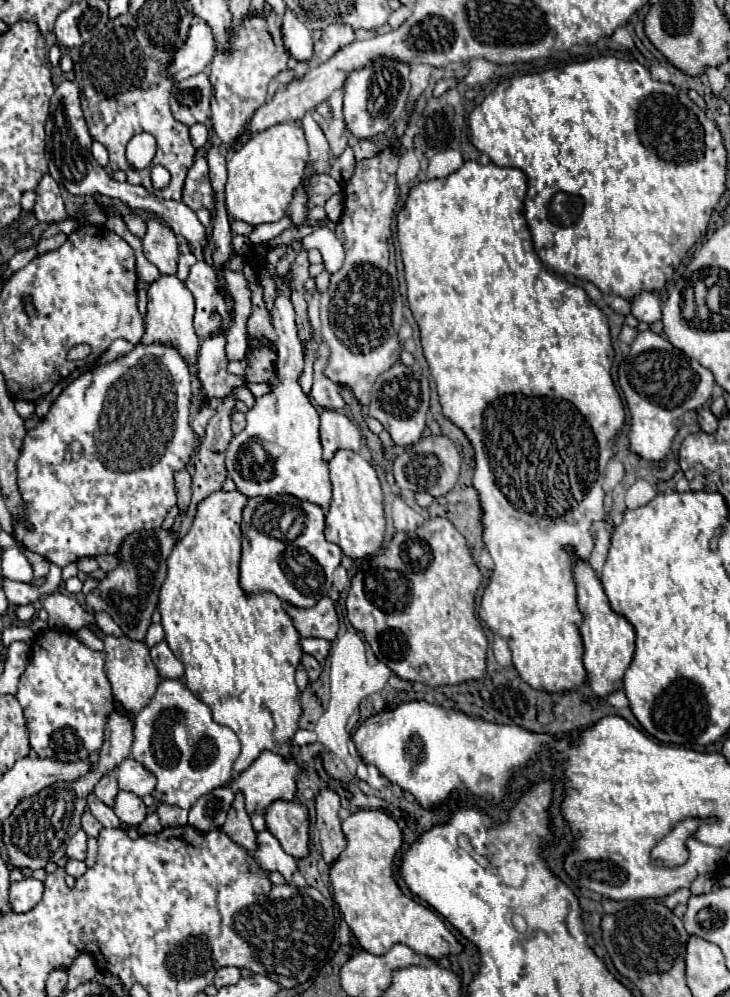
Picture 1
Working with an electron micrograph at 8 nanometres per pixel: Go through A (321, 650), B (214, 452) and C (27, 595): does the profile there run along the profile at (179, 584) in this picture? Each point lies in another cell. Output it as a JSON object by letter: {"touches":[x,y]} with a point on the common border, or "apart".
{"A":{"touches":[300,646]},"B":{"touches":[196,508]},"C":"apart"}

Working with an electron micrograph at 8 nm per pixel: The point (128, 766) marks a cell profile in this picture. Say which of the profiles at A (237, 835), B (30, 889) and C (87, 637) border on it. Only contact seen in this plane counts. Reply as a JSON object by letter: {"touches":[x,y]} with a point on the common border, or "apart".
{"A":"apart","B":"apart","C":"apart"}

